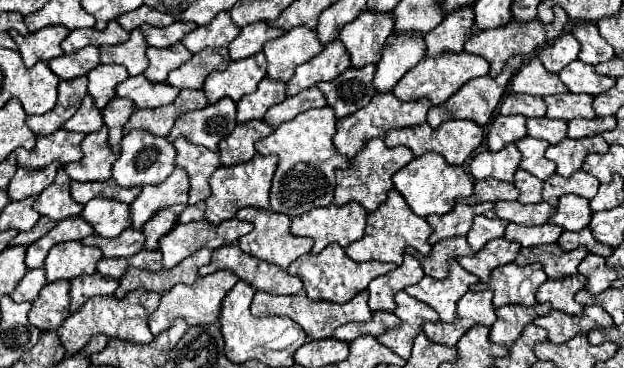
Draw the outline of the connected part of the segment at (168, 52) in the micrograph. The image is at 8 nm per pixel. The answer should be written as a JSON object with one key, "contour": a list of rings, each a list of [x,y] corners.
{"contour":[[[177,44],[175,48],[147,48],[149,68],[143,72],[143,76],[149,82],[165,82],[167,74],[185,64],[191,56],[193,54],[183,44]]]}

